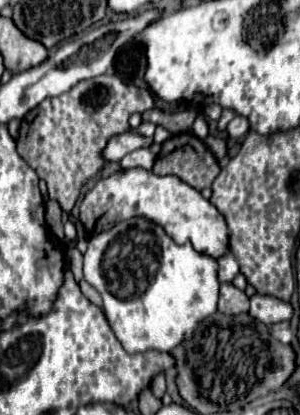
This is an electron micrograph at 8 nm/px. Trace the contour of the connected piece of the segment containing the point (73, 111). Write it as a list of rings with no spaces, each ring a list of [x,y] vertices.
[[[100,75],[94,79],[86,79],[78,85],[74,85],[68,93],[54,97],[54,99],[46,99],[42,101],[38,107],[34,107],[20,125],[20,135],[16,139],[18,143],[18,153],[26,159],[26,163],[38,173],[38,177],[42,181],[46,181],[48,185],[48,197],[56,199],[62,207],[62,211],[70,213],[72,207],[76,205],[82,187],[100,171],[108,165],[108,161],[104,159],[104,155],[100,155],[106,149],[108,139],[112,139],[114,135],[126,133],[130,129],[128,119],[132,113],[138,111],[148,111],[154,107],[154,95],[150,93],[150,89],[140,89],[136,85],[126,85],[122,83],[116,75]]]

